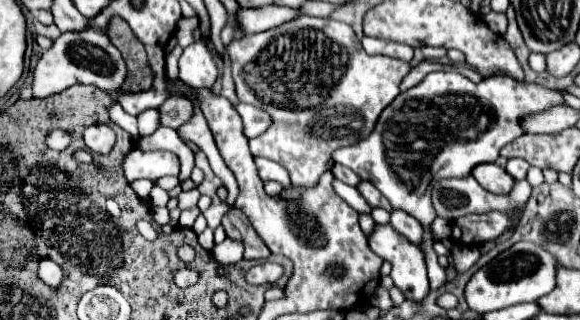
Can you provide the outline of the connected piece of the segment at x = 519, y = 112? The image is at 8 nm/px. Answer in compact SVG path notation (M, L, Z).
M434 71L424 77L422 83L400 93L380 115L374 131L356 145L334 151L334 161L350 167L364 181L372 181L374 187L392 203L394 209L402 209L420 221L432 233L432 221L436 219L430 203L432 185L442 177L468 177L476 165L494 163L504 145L512 143L524 133L522 119L534 113L548 111L550 107L564 105L558 91L538 83L514 81L512 77L488 77L480 83L472 83L456 71Z

